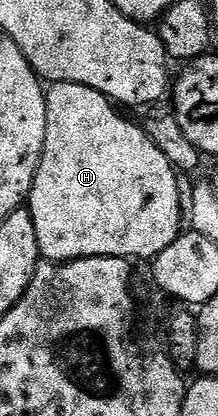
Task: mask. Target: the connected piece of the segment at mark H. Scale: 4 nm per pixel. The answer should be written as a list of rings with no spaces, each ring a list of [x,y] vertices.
[[[52,84],[45,92],[45,104],[47,137],[27,200],[41,259],[51,263],[87,257],[153,261],[183,231],[183,191],[181,195],[178,172],[163,157],[163,149],[151,141],[140,122],[132,123],[127,116],[120,115],[125,113],[106,95],[87,85]]]

